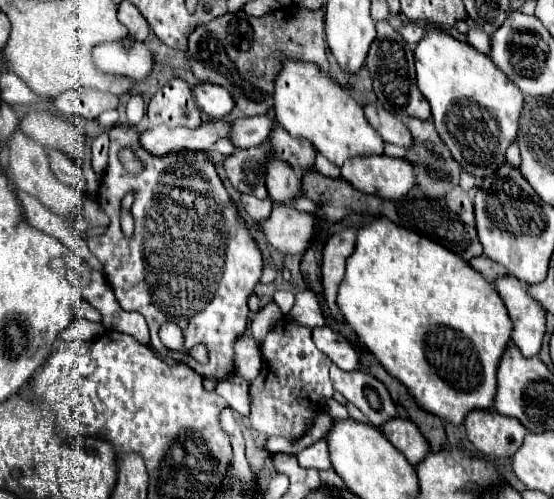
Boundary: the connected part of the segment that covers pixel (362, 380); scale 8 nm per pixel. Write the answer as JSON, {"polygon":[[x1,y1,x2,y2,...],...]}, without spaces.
{"polygon":[[336,365,330,367,330,379,334,389,352,405,356,405,374,427,382,427,396,417,396,405,388,389,372,375,362,371,346,373]]}

